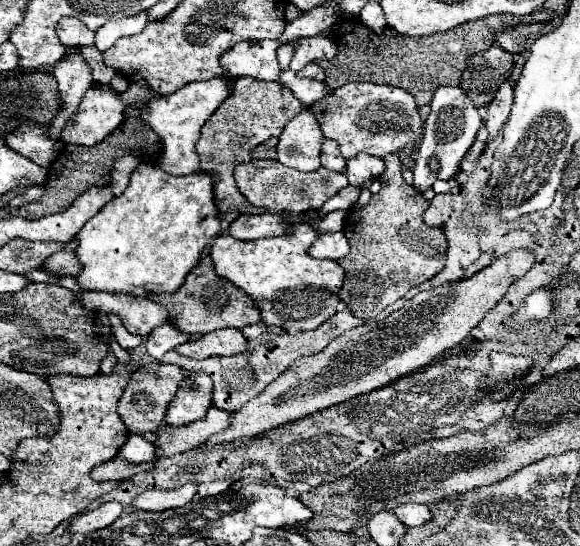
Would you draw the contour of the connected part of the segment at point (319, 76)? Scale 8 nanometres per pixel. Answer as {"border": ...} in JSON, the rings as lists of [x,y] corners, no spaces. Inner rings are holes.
{"border":[[[310,63],[308,67],[304,67],[304,69],[296,71],[296,75],[298,75],[298,77],[316,79],[316,81],[322,81],[322,79],[324,79],[324,71],[322,71],[322,67],[320,67],[320,65],[316,65],[316,63]]]}

